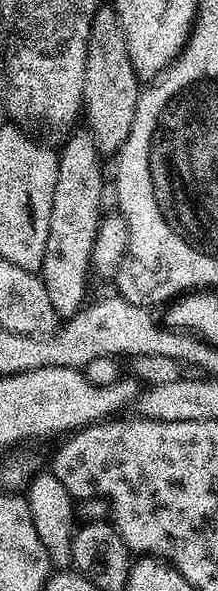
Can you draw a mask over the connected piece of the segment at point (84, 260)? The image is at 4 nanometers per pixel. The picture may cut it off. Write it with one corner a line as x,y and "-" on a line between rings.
76,129
67,136
64,148
59,148
58,185
54,185
54,205
50,209
50,233
46,237
46,253
42,257
39,276
46,285
46,294
50,296
50,305
54,305
61,320
72,319
86,306
88,295
88,275
92,271
94,241
98,237
102,210
100,202
104,199
104,171
100,168
102,156
94,145
87,130

